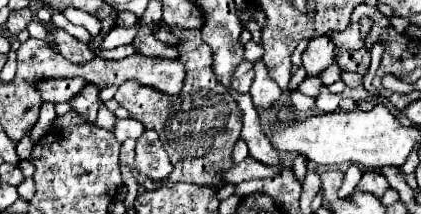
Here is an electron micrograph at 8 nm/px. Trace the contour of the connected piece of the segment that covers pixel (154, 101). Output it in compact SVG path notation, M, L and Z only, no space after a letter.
M169 27L169 33L177 39L177 43L169 45L179 51L177 59L185 65L181 95L167 95L131 79L119 85L115 101L125 107L133 119L141 121L145 129L159 133L159 139L175 167L171 183L197 183L217 191L227 185L223 173L235 165L231 153L241 133L241 111L237 103L233 103L229 91L217 83L211 67L211 47L203 43L199 29Z

